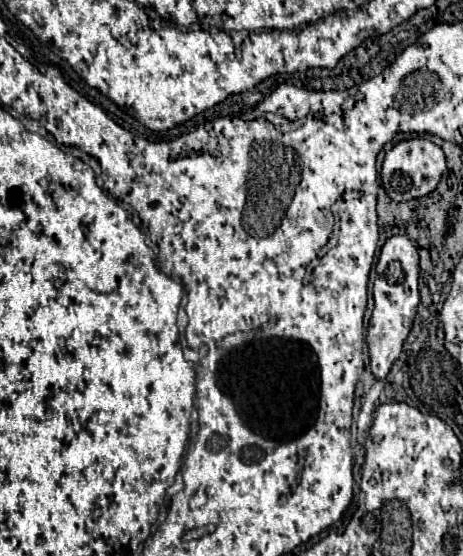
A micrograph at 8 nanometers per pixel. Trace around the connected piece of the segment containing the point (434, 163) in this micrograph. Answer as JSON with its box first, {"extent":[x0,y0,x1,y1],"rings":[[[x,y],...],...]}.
{"extent":[380,138,446,202],"rings":[[[410,138],[398,142],[390,152],[386,152],[380,174],[386,194],[396,202],[406,202],[430,194],[438,186],[444,170],[446,170],[446,158],[438,144],[426,138]]]}

